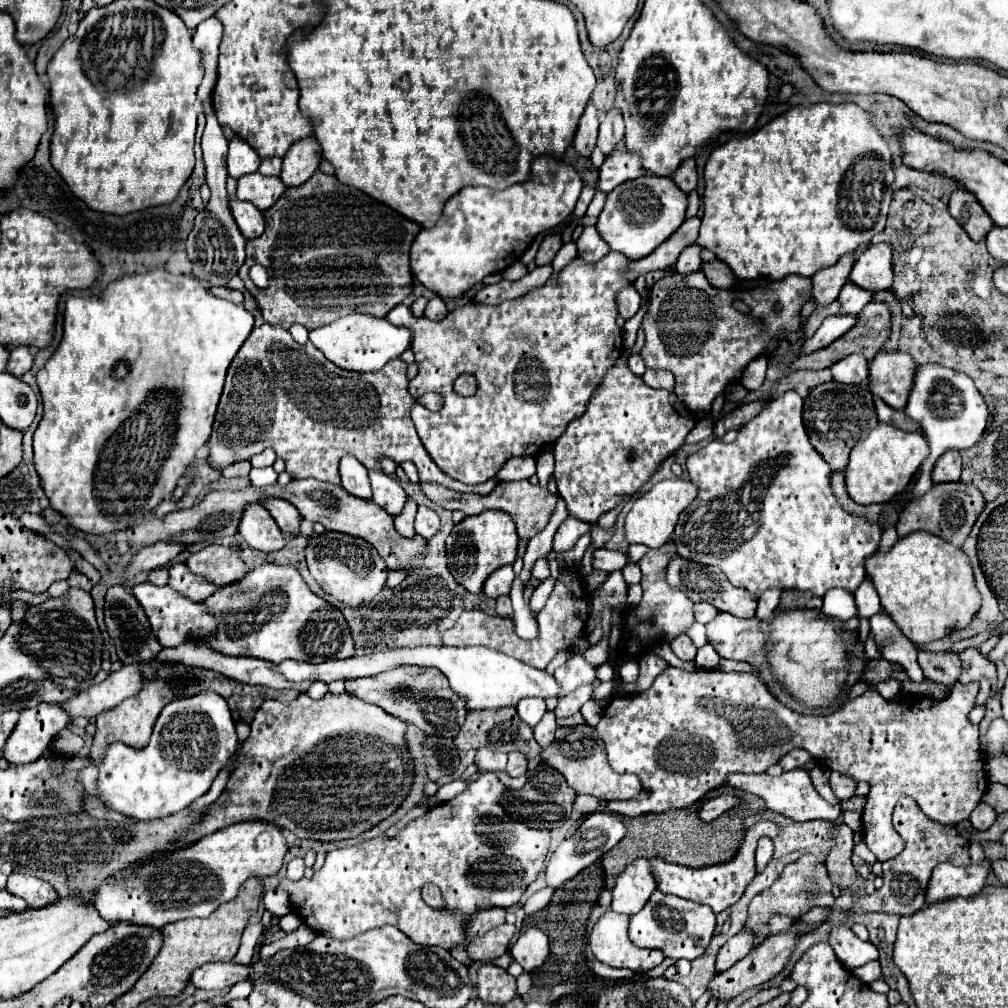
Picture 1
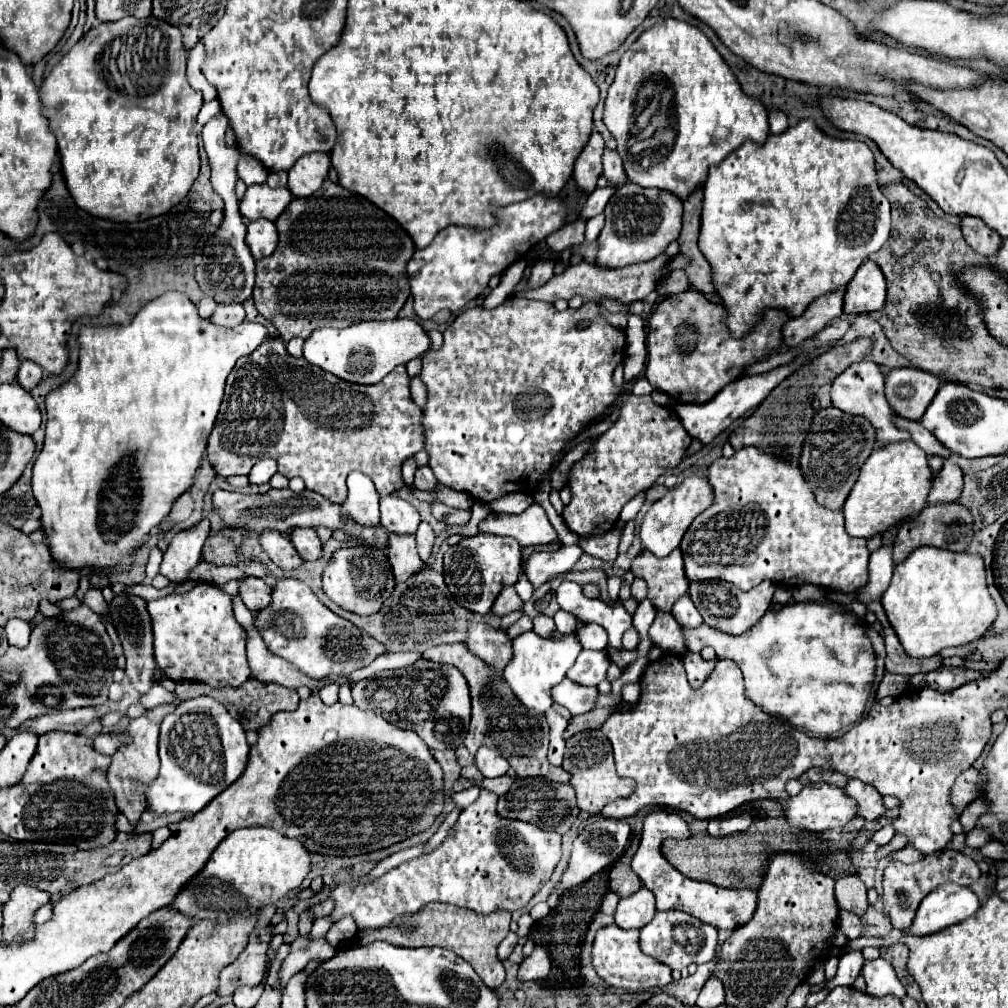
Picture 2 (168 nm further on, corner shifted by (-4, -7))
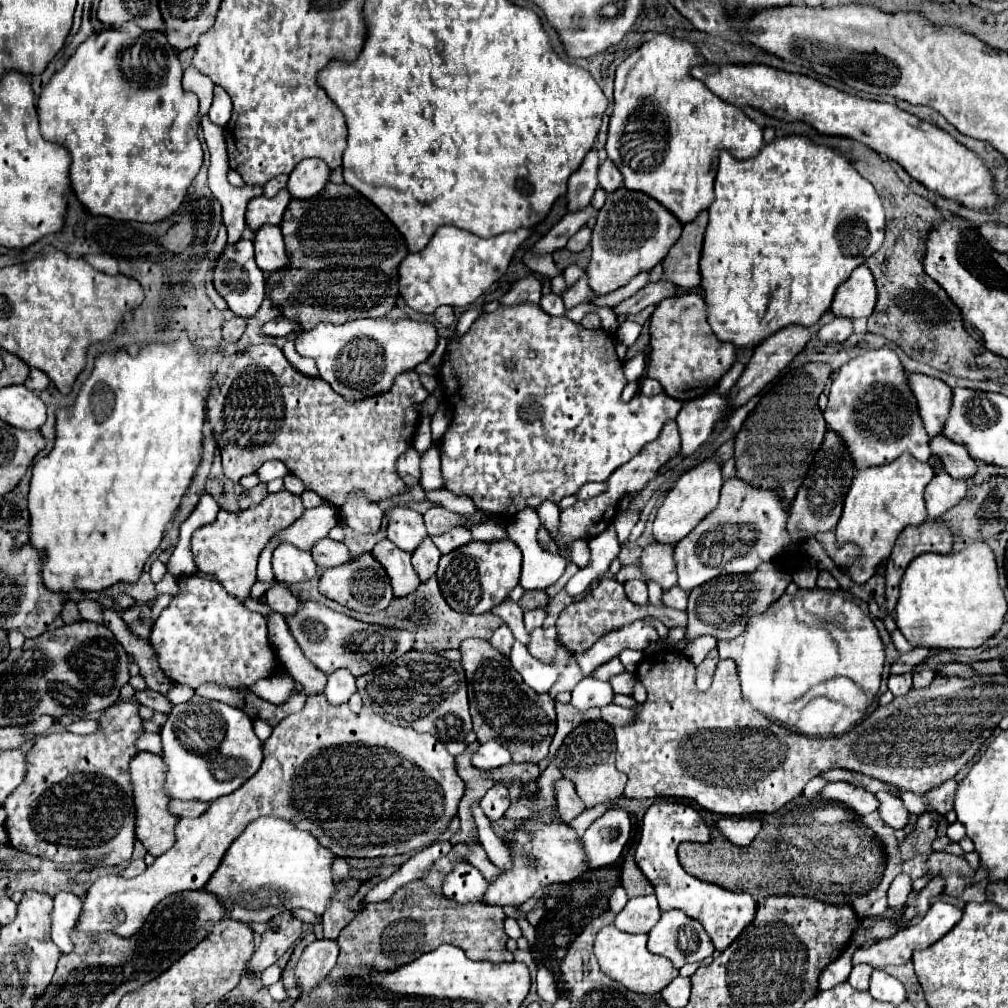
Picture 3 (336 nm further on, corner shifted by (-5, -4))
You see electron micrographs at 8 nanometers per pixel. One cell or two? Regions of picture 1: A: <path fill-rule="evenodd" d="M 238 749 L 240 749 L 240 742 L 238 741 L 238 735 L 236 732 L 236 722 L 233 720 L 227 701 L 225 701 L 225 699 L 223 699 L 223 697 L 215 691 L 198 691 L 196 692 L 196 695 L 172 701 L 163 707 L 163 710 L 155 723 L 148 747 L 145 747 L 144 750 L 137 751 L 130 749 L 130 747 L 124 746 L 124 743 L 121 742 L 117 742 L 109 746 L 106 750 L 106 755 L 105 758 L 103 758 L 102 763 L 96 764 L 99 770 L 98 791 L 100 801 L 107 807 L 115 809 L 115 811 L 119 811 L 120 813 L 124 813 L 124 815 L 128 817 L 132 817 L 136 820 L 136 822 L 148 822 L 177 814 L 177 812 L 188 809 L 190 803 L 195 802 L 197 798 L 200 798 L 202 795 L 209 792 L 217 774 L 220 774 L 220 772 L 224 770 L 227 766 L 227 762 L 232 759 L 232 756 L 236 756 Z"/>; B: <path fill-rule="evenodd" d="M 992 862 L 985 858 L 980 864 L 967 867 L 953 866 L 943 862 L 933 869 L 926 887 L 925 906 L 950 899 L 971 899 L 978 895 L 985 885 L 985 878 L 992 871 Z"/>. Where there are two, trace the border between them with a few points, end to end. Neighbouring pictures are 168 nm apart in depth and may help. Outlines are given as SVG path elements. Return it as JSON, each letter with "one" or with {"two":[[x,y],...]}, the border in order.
{"A":"one","B":"one"}

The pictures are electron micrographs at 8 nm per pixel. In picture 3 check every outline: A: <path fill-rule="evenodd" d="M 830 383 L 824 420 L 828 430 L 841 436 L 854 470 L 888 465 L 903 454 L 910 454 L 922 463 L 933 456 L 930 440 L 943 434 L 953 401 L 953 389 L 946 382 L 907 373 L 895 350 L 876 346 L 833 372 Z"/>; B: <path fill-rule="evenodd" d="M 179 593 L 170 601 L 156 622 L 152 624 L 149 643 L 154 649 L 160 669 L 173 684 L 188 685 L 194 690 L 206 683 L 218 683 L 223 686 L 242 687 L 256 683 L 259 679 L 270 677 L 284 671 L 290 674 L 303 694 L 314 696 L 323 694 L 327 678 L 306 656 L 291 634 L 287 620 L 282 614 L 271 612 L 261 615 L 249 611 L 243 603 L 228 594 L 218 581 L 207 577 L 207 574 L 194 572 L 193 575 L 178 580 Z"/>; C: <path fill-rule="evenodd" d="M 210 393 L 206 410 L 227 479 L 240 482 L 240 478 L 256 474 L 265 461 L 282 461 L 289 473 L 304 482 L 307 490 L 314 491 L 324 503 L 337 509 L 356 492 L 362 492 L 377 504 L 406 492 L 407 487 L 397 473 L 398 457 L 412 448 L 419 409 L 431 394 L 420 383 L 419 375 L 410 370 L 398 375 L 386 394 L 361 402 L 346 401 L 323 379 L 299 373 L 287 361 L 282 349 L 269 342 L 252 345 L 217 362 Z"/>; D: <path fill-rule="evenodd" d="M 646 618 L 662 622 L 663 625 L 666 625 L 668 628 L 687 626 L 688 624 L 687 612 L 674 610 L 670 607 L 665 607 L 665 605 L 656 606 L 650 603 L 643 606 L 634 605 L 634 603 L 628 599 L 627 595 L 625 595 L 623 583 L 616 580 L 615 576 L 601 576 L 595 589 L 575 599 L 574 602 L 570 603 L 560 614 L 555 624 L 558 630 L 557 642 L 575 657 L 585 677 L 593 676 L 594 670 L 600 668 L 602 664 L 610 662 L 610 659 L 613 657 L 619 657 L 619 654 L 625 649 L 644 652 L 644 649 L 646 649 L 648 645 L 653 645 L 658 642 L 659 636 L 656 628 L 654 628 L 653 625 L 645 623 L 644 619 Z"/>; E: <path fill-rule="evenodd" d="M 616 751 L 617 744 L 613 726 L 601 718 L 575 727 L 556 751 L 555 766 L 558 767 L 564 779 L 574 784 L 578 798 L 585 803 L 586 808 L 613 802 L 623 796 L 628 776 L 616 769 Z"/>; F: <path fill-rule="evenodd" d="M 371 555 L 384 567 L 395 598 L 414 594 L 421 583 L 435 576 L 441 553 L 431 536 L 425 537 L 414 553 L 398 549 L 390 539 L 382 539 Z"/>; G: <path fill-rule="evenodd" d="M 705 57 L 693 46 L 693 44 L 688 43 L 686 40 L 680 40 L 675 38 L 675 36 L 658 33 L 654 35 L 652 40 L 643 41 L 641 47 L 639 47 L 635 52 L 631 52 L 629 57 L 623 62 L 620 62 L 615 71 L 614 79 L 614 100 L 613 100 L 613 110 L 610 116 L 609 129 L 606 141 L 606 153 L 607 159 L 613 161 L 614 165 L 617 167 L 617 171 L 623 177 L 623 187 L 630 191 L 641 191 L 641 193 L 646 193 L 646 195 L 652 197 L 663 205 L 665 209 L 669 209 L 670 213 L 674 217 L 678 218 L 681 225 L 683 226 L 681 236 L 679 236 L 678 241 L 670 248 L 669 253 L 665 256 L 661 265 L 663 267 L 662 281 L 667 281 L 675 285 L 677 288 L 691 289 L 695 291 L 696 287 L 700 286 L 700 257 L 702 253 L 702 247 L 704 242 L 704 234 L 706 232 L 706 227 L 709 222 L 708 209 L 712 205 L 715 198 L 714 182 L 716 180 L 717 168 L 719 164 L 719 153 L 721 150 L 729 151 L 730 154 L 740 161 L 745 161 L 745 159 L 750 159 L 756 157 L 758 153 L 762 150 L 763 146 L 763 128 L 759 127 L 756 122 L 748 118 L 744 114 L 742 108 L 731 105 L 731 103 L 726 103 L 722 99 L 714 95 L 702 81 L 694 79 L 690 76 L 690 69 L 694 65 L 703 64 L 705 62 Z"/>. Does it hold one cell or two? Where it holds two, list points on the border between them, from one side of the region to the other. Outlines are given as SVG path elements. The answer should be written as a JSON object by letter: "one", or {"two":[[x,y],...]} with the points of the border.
{"A":{"two":[[908,373],[908,384],[916,400],[919,417],[927,434],[931,437]]},"B":{"two":[[266,616],[268,640],[282,668]]},"C":"one","D":{"two":[[643,620],[638,618],[614,630],[607,631],[592,646],[573,655]]},"E":"one","F":{"two":[[411,554],[411,567],[421,582]]},"G":{"two":[[706,211],[702,210],[693,219],[682,225]]}}

